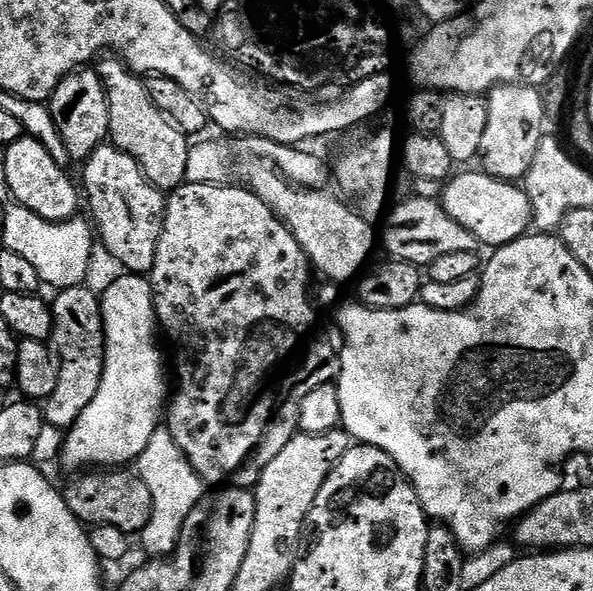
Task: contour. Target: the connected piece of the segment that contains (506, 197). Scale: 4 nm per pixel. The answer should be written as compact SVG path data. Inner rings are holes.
M483 170L453 175L443 185L442 203L446 214L450 214L458 226L466 226L477 242L489 244L492 250L514 242L520 236L529 235L534 224L530 198L523 187L489 176Z

